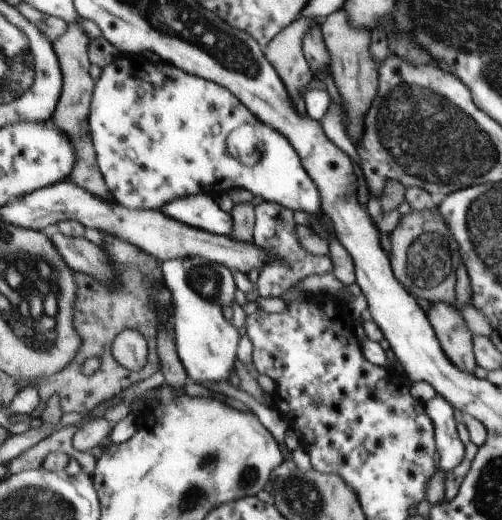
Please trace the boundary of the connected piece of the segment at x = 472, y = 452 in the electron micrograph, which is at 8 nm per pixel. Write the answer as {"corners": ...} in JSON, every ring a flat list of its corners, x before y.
{"corners":[[459,425,458,430,460,432,459,440,465,446,465,456,457,468,448,471,448,479,445,480,445,499,447,501,453,501,458,496,458,490,469,474,474,458,478,454,478,446,475,446,474,441,470,438,466,425]]}

